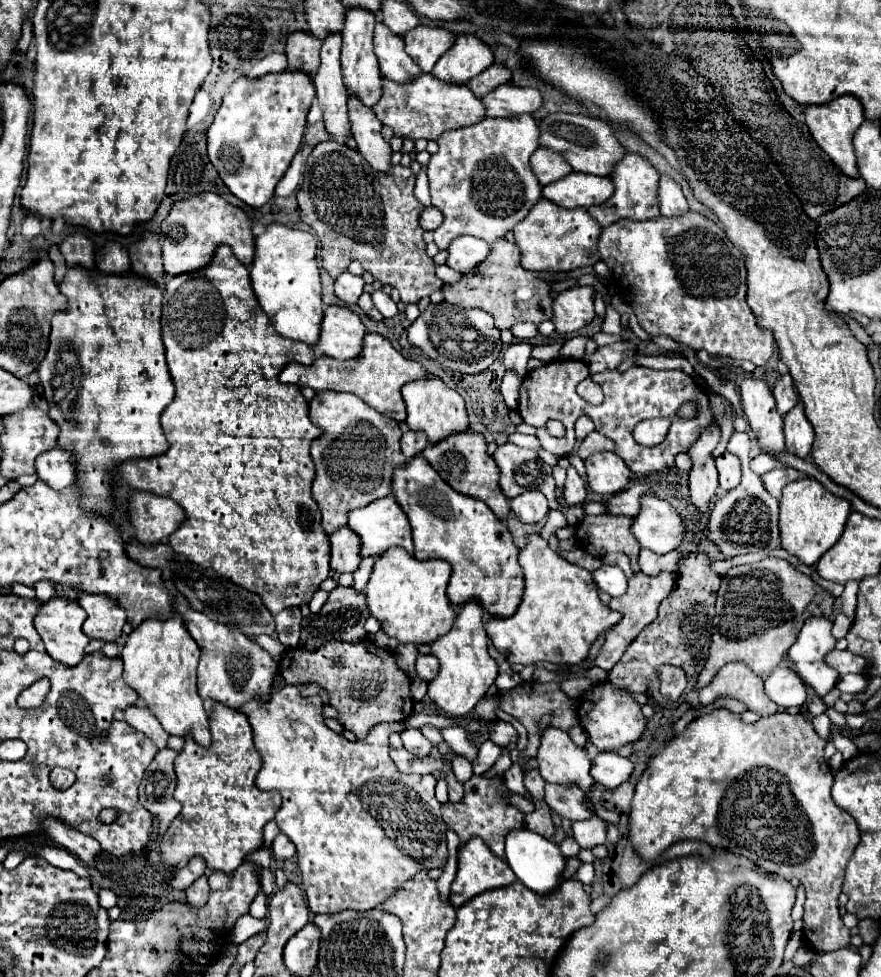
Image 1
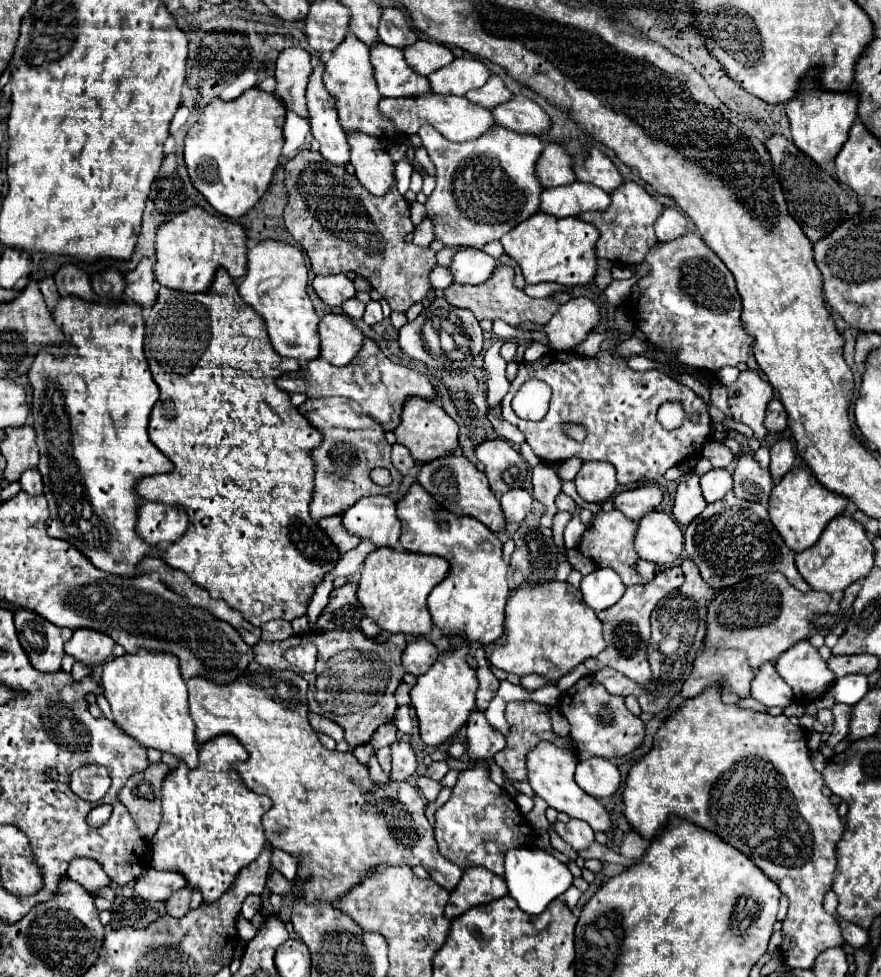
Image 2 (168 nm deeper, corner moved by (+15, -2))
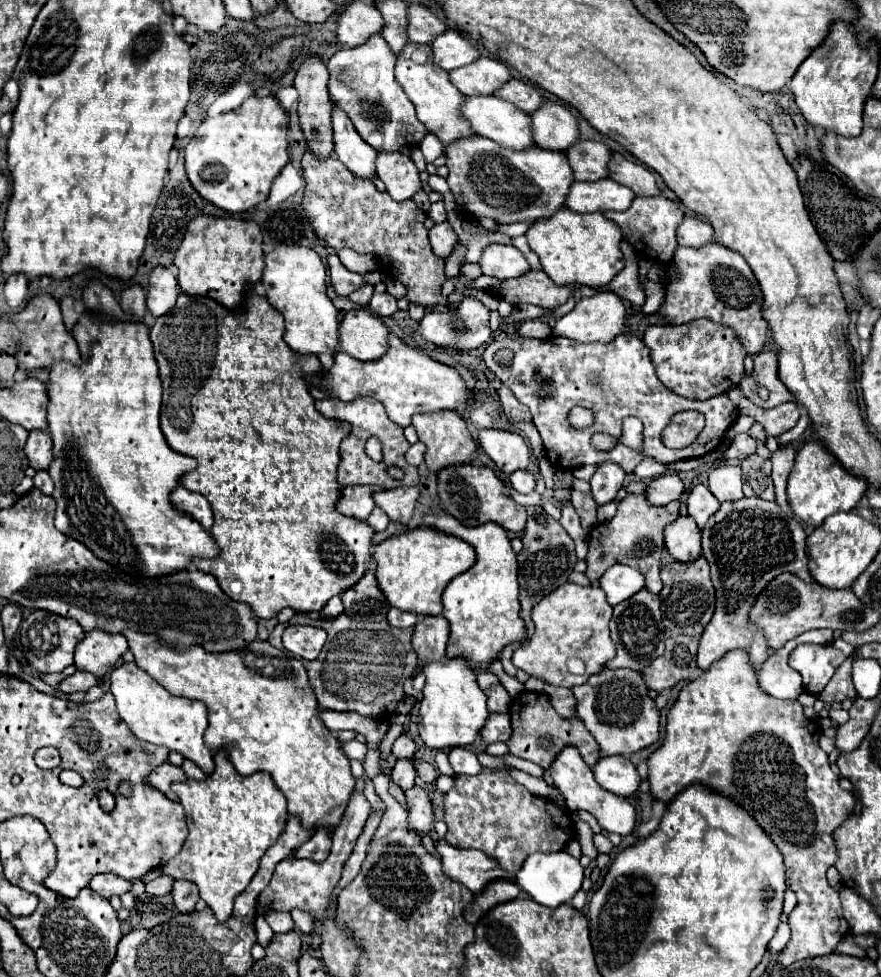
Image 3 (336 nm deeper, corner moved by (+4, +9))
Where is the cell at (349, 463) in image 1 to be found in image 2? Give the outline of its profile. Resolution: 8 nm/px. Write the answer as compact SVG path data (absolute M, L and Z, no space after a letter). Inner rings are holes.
M347 397L307 399L299 407L299 413L307 417L307 421L323 435L321 445L311 451L315 463L315 487L313 487L313 499L309 503L309 511L315 523L321 521L323 517L331 517L347 511L361 497L393 495L399 491L401 475L399 471L395 471L389 459L391 445L385 439L385 429L377 421L367 417L353 399ZM375 467L385 467L391 471L393 483L389 487L379 487L373 483L371 471Z

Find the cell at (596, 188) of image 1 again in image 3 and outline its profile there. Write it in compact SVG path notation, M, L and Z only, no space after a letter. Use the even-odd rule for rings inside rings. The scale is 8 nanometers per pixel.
M612 178L596 182L574 182L566 198L566 208L572 212L624 212L630 208L634 198L636 194L628 186L622 186Z

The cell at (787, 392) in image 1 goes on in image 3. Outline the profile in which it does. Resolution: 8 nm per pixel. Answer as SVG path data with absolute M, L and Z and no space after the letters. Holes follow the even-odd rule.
M732 388L728 392L728 396L732 398L732 402L736 404L740 414L752 416L756 422L760 422L764 426L766 434L774 436L774 438L778 438L780 434L792 430L796 426L796 422L798 422L798 416L800 416L798 406L794 402L786 402L786 404L780 404L780 406L774 406L774 408L764 409L758 408L752 402L748 402L742 396L740 388Z

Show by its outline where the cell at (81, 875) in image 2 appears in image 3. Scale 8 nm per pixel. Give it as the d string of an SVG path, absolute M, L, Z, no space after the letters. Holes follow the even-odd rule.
M98 874L96 878L92 878L90 888L108 900L110 896L120 896L120 894L128 892L132 888L132 882L128 882L124 878L116 878L114 874Z

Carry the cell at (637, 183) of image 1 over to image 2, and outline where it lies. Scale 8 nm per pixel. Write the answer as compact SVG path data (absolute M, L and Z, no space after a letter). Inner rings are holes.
M623 181L621 189L617 187L611 193L611 205L605 211L579 213L577 217L599 229L601 239L597 241L597 257L603 257L621 265L633 265L633 263L641 263L645 253L657 243L653 221L657 219L657 213L661 213L661 209L663 205L655 197L651 197L641 185L637 185L635 181Z

